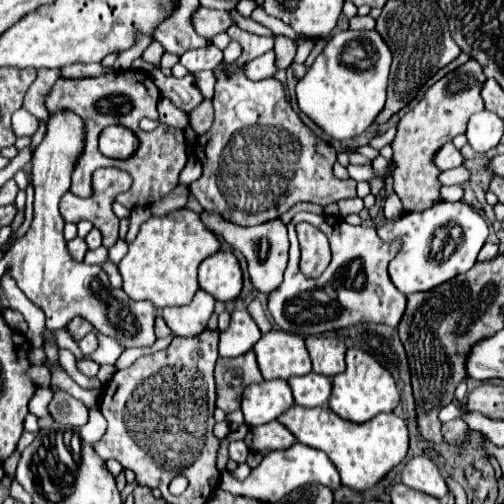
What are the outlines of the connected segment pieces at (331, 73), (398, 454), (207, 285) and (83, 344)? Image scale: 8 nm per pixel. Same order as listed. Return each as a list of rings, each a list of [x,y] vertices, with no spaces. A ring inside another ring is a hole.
[[[376,30],[338,32],[296,84],[300,110],[334,140],[360,136],[384,108],[390,62],[392,54]]]
[[[292,406],[288,412],[278,416],[300,444],[322,450],[328,454],[330,462],[338,468],[342,484],[364,490],[382,480],[396,464],[400,464],[408,452],[408,430],[402,418],[396,414],[378,414],[370,422],[356,424],[336,416],[330,408],[302,408]]]
[[[216,252],[202,260],[198,268],[200,288],[220,302],[234,300],[242,290],[242,270],[232,252]]]
[[[90,332],[86,338],[82,338],[82,340],[78,342],[78,346],[80,346],[80,350],[82,350],[84,354],[92,354],[92,352],[98,348],[98,338],[96,338],[96,334]]]

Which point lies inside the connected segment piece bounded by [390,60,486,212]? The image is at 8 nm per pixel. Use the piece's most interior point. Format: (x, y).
(444, 111)

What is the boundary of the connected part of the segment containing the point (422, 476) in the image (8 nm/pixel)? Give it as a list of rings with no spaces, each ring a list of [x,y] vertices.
[[[414,456],[402,470],[402,482],[414,490],[430,494],[434,498],[446,498],[448,486],[436,464],[426,456]]]

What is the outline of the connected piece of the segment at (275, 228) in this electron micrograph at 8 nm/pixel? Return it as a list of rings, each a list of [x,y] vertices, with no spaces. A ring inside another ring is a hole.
[[[202,212],[202,222],[216,234],[220,234],[234,250],[240,250],[244,254],[244,258],[248,260],[248,272],[250,272],[250,280],[256,292],[268,294],[272,290],[276,290],[282,284],[282,274],[286,270],[286,262],[288,262],[288,234],[286,234],[286,224],[276,218],[270,220],[266,224],[258,224],[258,226],[238,226],[232,222],[222,220],[222,216],[216,214],[208,214]]]

